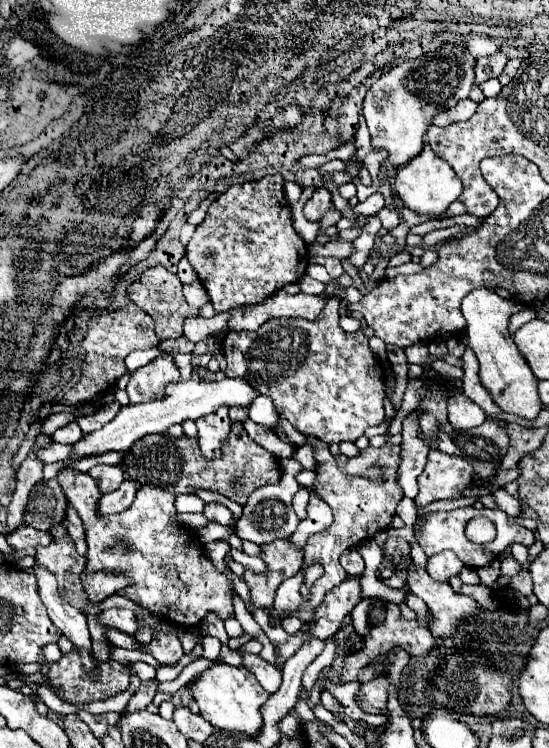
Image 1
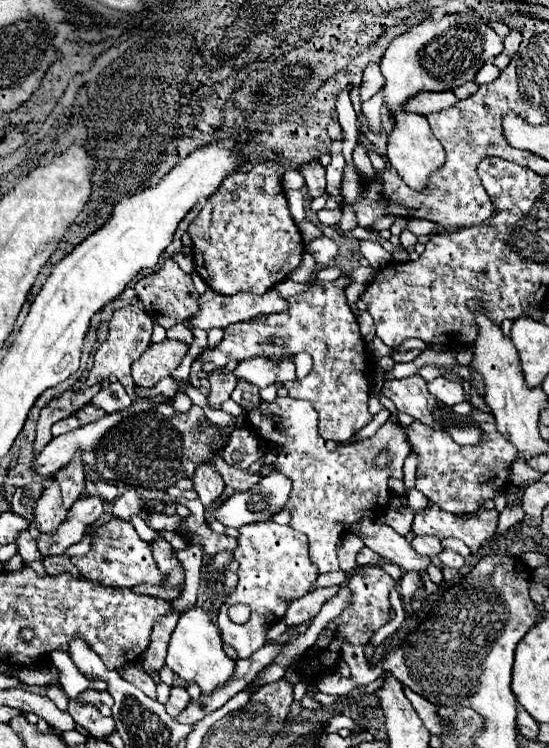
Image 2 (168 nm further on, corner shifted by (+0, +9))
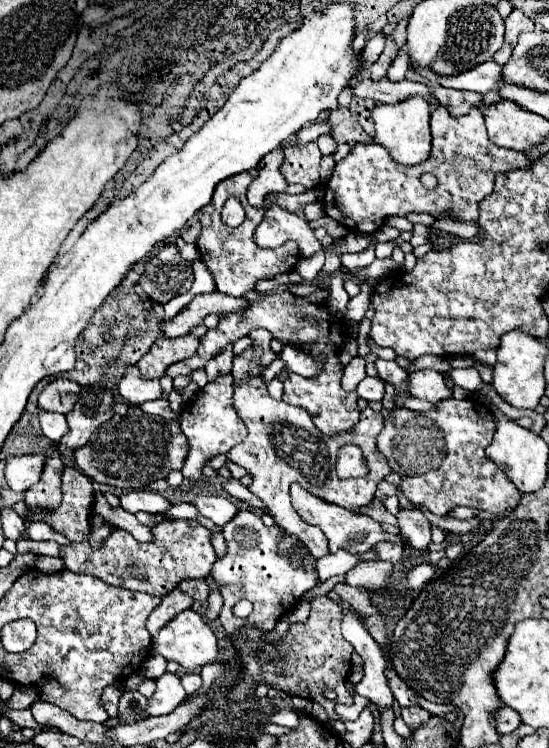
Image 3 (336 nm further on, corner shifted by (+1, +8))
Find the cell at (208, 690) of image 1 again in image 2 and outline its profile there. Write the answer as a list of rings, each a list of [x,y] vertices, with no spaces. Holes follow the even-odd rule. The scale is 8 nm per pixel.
[[[192,607],[186,613],[180,615],[178,625],[172,633],[172,639],[168,643],[168,655],[166,655],[166,665],[186,683],[196,683],[204,695],[214,693],[216,689],[224,687],[236,669],[236,661],[230,659],[224,653],[222,647],[222,639],[220,639],[220,631],[218,627],[212,623],[210,615],[200,609],[200,607]]]

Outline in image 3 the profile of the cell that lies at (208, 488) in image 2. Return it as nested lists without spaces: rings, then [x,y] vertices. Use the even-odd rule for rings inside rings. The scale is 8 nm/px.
[[[229,372],[229,374],[219,376],[217,380],[207,382],[207,386],[201,388],[195,394],[195,398],[185,404],[185,408],[179,416],[181,432],[187,436],[187,444],[189,444],[189,452],[187,452],[183,468],[181,468],[185,478],[193,478],[195,482],[201,482],[203,480],[203,464],[207,458],[225,454],[227,450],[231,450],[233,446],[237,446],[239,442],[245,440],[247,428],[239,420],[239,416],[231,404],[231,396],[233,396],[233,376]]]

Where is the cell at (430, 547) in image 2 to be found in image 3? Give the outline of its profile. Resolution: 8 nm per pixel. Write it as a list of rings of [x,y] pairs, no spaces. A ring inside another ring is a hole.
[[[401,508],[397,514],[399,528],[407,536],[407,544],[417,550],[425,550],[431,544],[431,524],[425,514],[417,508]]]

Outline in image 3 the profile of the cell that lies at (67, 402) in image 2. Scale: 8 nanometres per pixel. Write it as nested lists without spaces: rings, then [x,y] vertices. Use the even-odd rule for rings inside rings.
[[[55,378],[39,394],[39,408],[65,414],[71,406],[75,406],[75,398],[79,396],[79,392],[81,386],[77,382],[71,382],[67,378]]]

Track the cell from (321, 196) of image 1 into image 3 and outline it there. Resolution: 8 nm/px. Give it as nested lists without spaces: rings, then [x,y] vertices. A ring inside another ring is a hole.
[[[317,142],[307,144],[285,144],[283,146],[283,164],[281,174],[287,184],[301,184],[307,190],[319,184],[319,160],[321,152]]]

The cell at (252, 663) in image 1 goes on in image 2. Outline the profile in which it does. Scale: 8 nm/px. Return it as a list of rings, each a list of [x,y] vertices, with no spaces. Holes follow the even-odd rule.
[[[274,521],[250,523],[248,527],[240,527],[238,543],[240,545],[234,551],[234,559],[240,563],[240,581],[236,591],[226,597],[224,605],[220,607],[218,627],[222,641],[236,649],[238,659],[248,659],[268,641],[266,629],[284,617],[288,603],[304,597],[312,589],[318,575],[312,567],[312,561],[308,559],[308,539],[304,539],[304,533],[292,529],[290,525],[278,525]],[[236,603],[244,603],[252,611],[250,619],[244,625],[238,625],[228,617],[228,607]]]

